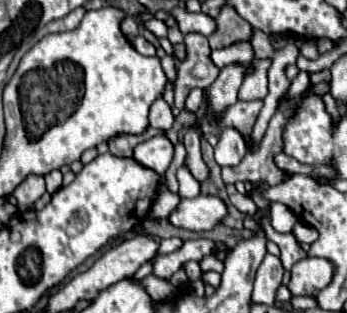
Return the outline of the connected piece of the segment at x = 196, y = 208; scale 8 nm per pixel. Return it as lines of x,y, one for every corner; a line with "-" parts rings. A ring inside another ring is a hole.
197,196
185,198
169,216
173,226
193,230
193,232
207,232
215,228
227,216
227,206
219,196

